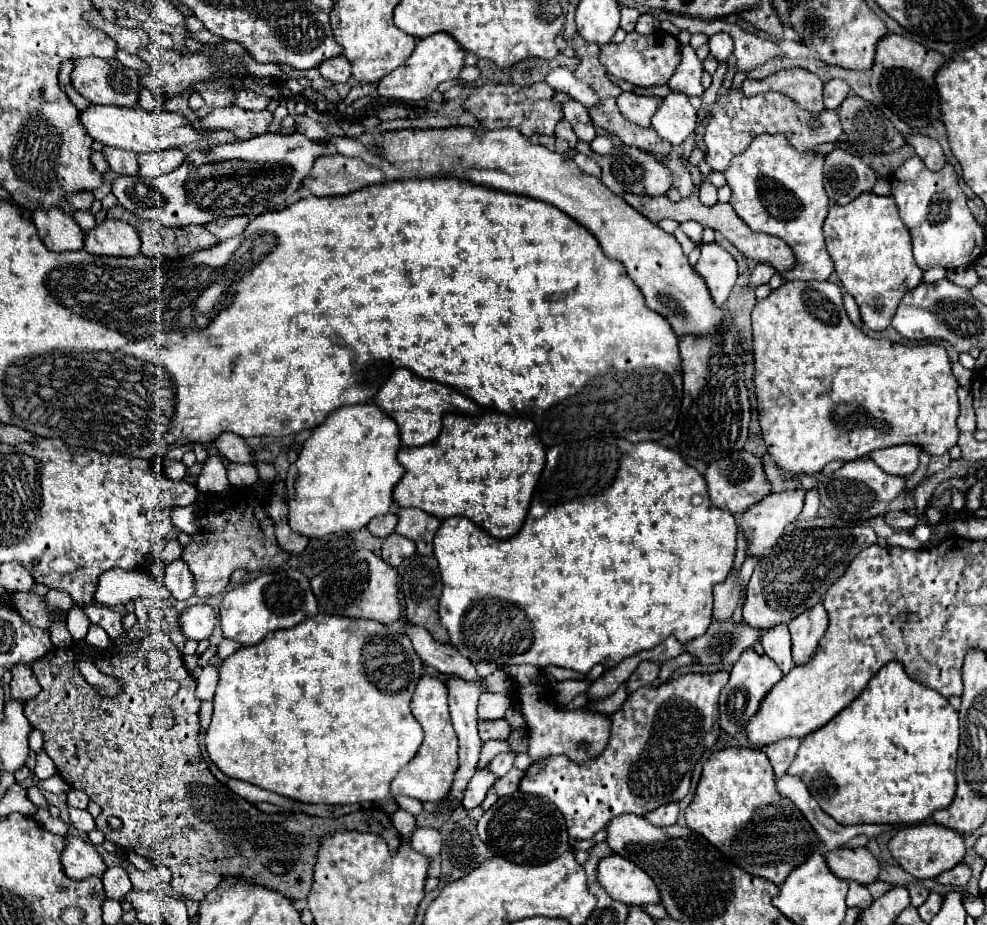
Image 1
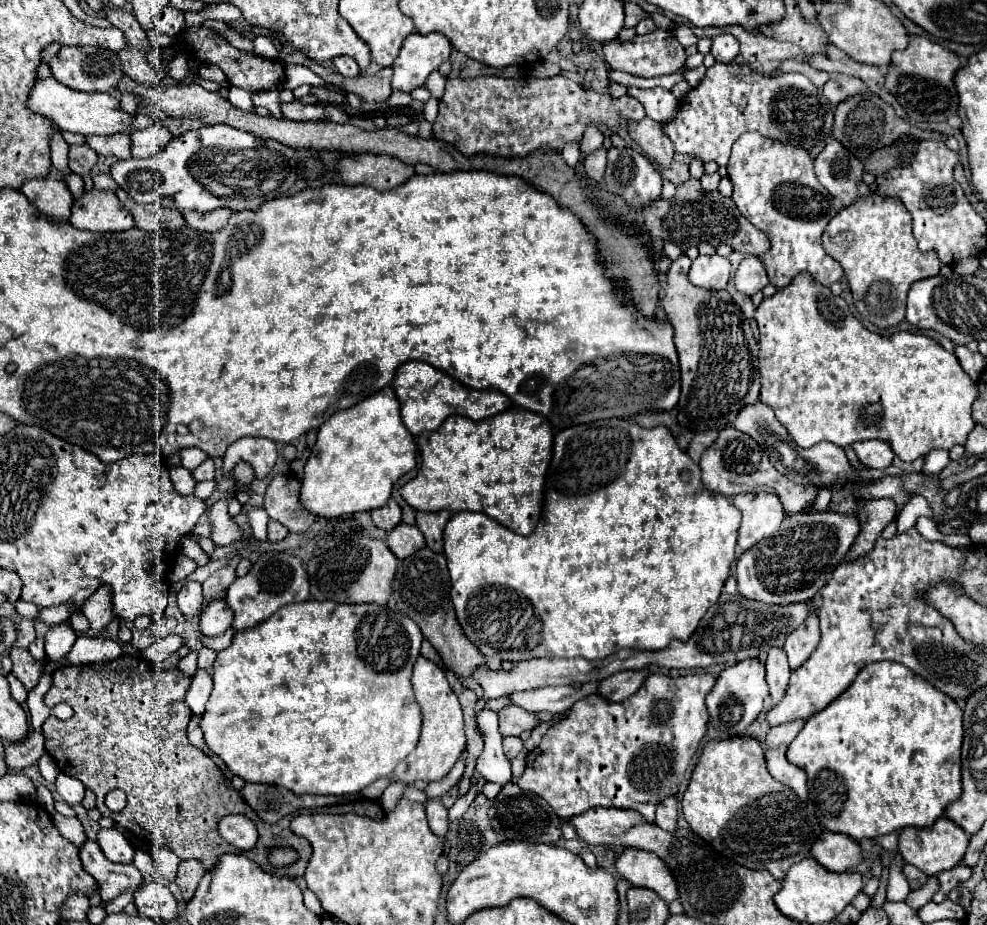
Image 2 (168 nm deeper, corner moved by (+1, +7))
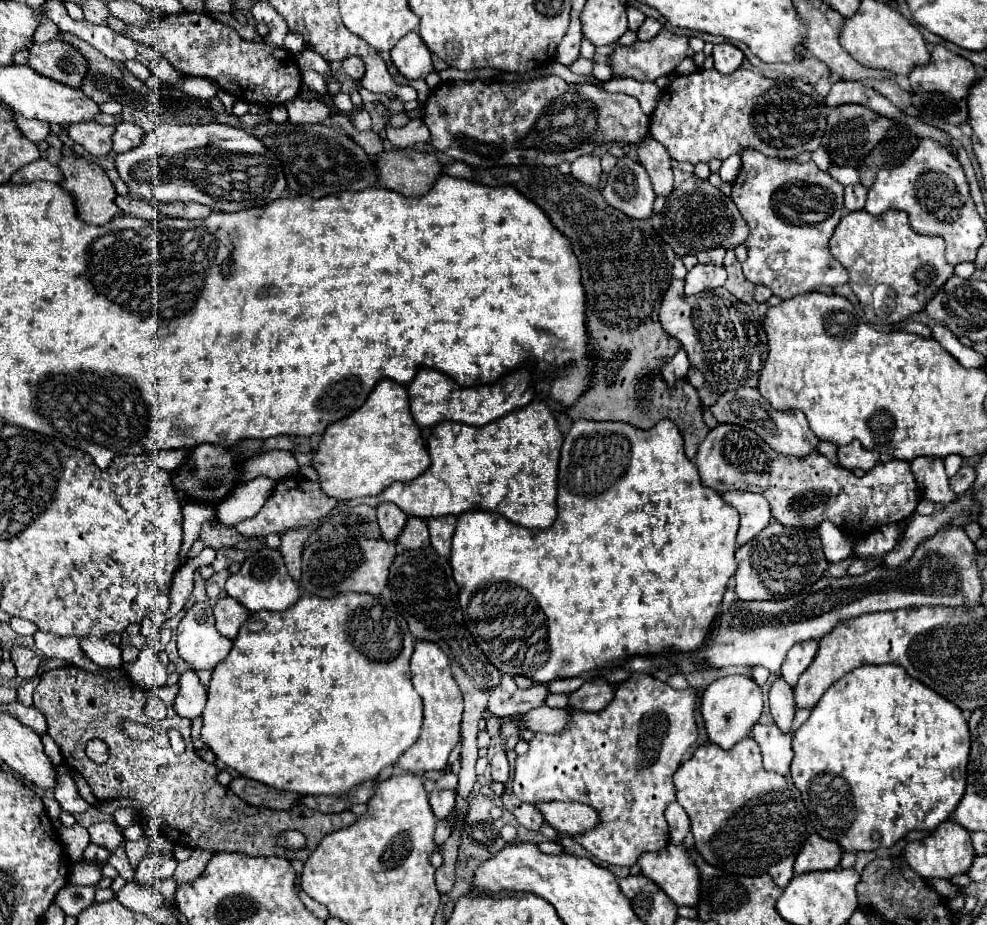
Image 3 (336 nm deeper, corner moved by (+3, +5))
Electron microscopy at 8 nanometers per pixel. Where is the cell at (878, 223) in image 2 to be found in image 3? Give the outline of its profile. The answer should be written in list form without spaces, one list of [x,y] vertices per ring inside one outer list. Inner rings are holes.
[[[865,209],[847,213],[831,237],[831,255],[835,255],[835,259],[849,271],[849,285],[871,325],[895,325],[909,319],[913,313],[923,311],[927,301],[933,299],[935,291],[939,291],[939,287],[943,287],[943,283],[947,283],[947,279],[953,275],[953,265],[945,261],[943,239],[911,231],[905,211],[887,211],[879,217],[867,213]]]

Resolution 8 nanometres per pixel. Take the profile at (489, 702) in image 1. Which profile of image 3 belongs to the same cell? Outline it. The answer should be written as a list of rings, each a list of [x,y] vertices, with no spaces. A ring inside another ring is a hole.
[[[499,751],[491,759],[491,775],[493,775],[493,781],[507,783],[507,779],[509,779],[509,762],[505,751]]]

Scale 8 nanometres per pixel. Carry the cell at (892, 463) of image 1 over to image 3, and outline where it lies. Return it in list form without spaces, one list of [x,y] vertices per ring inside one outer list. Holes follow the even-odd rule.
[[[853,441],[851,445],[837,447],[837,463],[843,469],[863,469],[869,471],[879,463],[879,451],[865,451],[859,441]]]

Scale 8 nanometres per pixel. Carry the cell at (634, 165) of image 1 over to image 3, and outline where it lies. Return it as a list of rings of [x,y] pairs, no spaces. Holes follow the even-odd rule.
[[[621,157],[617,167],[607,175],[603,187],[605,201],[631,215],[633,219],[649,219],[653,213],[655,193],[645,167],[629,157]]]

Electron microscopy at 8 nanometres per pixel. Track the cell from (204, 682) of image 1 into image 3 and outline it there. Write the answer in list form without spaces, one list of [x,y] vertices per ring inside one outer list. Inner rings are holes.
[[[185,671],[179,677],[179,693],[177,699],[173,703],[175,713],[179,713],[181,717],[187,719],[195,719],[203,713],[205,709],[205,701],[207,701],[207,691],[203,687],[203,683],[199,681],[195,671]]]

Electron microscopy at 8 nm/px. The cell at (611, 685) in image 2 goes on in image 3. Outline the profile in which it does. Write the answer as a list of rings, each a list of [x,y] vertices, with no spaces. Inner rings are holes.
[[[597,677],[583,683],[577,691],[569,693],[569,709],[575,707],[577,711],[601,711],[613,699],[615,687],[609,685],[605,679]]]

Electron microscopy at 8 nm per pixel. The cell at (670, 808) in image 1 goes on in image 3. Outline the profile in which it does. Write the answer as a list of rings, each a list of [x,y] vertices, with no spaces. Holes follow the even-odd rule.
[[[671,803],[665,811],[665,817],[669,821],[669,833],[671,833],[671,843],[681,845],[685,835],[689,833],[689,817],[683,811],[683,807],[679,803]]]

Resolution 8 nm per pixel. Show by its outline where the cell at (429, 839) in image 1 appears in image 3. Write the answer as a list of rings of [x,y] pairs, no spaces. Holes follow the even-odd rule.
[[[443,789],[443,791],[431,791],[429,801],[433,807],[433,813],[437,819],[447,819],[455,807],[455,789]]]

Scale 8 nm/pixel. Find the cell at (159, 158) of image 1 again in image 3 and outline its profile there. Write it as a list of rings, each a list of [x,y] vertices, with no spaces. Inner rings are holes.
[[[127,121],[117,123],[115,133],[113,133],[113,137],[111,137],[111,141],[113,141],[113,151],[115,151],[115,153],[129,151],[129,149],[135,147],[137,143],[141,143],[143,135],[145,135],[145,131],[143,131],[139,125],[133,125],[133,123],[127,123]]]

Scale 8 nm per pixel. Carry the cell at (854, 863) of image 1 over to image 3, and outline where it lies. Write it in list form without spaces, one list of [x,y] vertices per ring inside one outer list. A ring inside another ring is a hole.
[[[811,835],[803,845],[803,851],[795,859],[795,873],[809,873],[809,871],[827,871],[837,869],[843,849],[835,841],[821,839],[819,835]]]

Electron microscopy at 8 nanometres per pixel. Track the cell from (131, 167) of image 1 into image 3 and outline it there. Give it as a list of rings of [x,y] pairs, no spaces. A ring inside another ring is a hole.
[[[73,123],[69,127],[69,137],[79,147],[83,147],[93,157],[103,157],[111,151],[111,135],[115,127],[113,125],[101,125],[101,123]]]

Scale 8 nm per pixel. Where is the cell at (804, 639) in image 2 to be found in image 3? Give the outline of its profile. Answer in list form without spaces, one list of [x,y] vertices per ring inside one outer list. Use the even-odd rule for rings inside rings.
[[[805,641],[805,643],[797,643],[789,649],[787,653],[787,659],[783,661],[783,667],[781,667],[781,673],[783,673],[783,679],[795,687],[801,673],[811,665],[811,661],[815,659],[817,655],[817,641]]]

